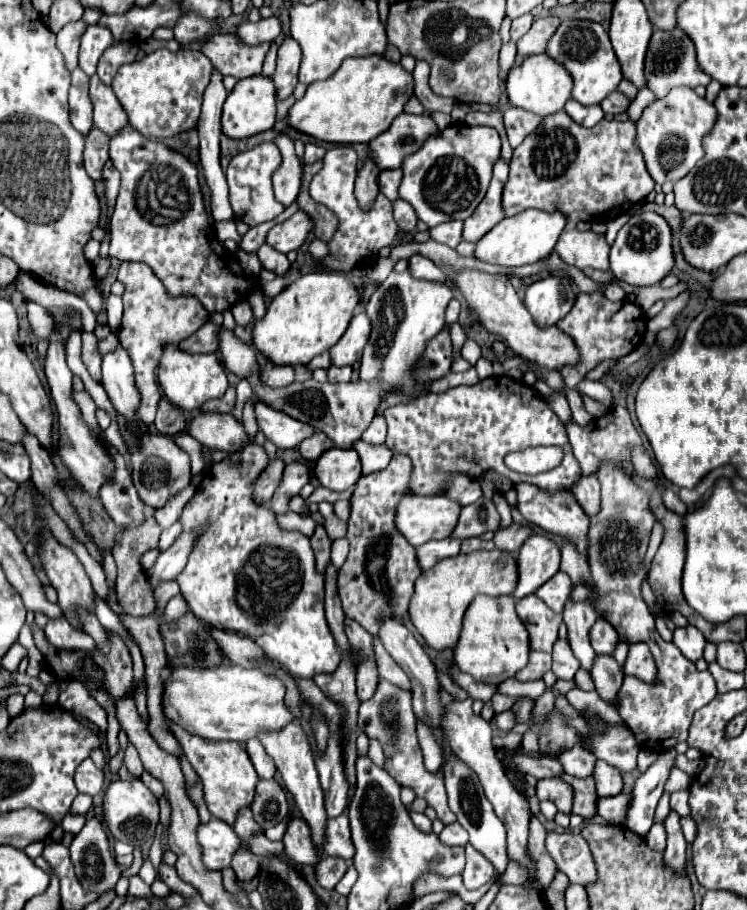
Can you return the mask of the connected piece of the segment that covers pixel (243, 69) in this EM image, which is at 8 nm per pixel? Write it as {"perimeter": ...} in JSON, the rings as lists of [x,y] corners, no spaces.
{"perimeter":[[[214,34],[202,40],[200,50],[224,76],[252,78],[262,72],[262,62],[270,44],[246,46],[236,34]]]}

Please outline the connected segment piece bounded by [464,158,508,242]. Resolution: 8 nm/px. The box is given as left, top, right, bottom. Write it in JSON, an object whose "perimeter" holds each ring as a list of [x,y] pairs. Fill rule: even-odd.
{"perimeter":[[[500,158],[494,166],[494,178],[490,182],[490,188],[486,192],[486,200],[480,202],[480,206],[474,210],[474,214],[464,222],[464,240],[466,242],[478,242],[482,234],[486,234],[490,228],[494,228],[502,218],[502,188],[508,180],[508,164]]]}

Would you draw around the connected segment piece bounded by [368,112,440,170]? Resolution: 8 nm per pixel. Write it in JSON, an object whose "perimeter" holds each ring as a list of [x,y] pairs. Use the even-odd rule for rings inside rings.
{"perimeter":[[[402,112],[382,136],[376,136],[368,152],[374,156],[374,162],[380,166],[380,170],[394,170],[402,166],[402,160],[414,152],[418,152],[418,146],[426,142],[426,136],[438,134],[436,122],[428,116],[414,116]]]}

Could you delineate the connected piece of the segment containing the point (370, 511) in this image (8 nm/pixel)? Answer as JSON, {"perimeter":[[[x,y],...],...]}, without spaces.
{"perimeter":[[[394,454],[386,470],[362,476],[352,492],[352,514],[348,520],[350,552],[338,572],[338,596],[346,616],[354,618],[368,634],[378,634],[382,616],[402,616],[414,594],[414,580],[422,574],[416,562],[416,548],[396,530],[396,504],[408,490],[412,462],[408,456]]]}

